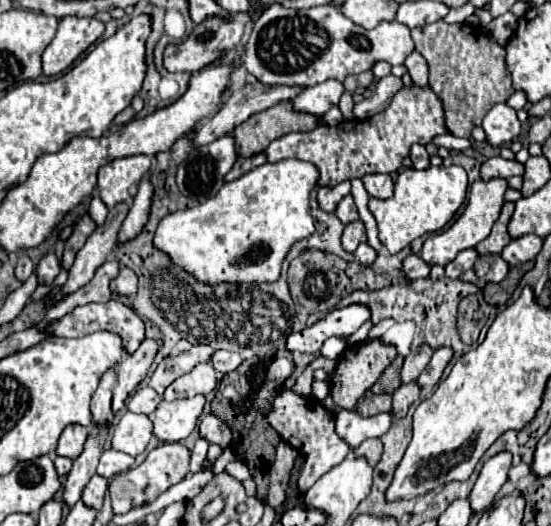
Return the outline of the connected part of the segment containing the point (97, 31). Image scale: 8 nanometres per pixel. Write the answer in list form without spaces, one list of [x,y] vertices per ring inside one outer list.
[[[64,17],[58,25],[54,41],[46,47],[42,55],[44,75],[50,77],[68,69],[102,33],[104,23],[94,17]]]

